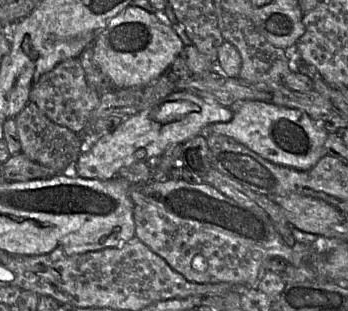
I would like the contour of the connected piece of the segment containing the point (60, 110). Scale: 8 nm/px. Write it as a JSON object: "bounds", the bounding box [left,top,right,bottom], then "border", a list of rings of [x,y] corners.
{"bounds":[30,59,100,134],"border":[[[69,59],[60,62],[40,77],[30,92],[30,101],[54,123],[80,134],[85,130],[100,96],[87,82],[78,59]]]}

